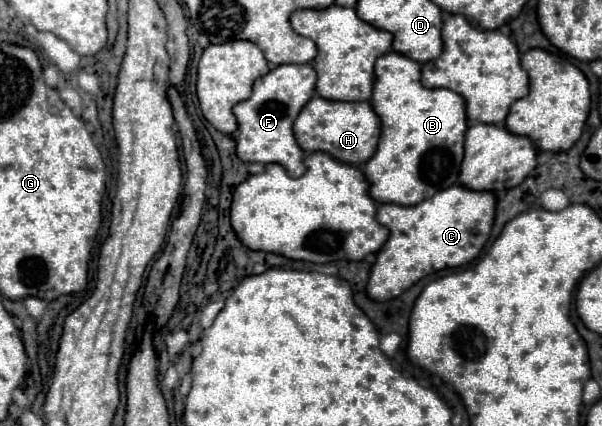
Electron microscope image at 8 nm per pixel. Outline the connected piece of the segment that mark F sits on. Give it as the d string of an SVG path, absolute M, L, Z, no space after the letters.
M309 63L305 65L279 65L267 75L255 81L253 93L249 99L233 107L239 129L235 133L237 157L251 163L277 163L287 169L291 177L301 177L305 173L303 151L293 137L293 121L297 119L303 105L313 97L315 89L315 71Z

